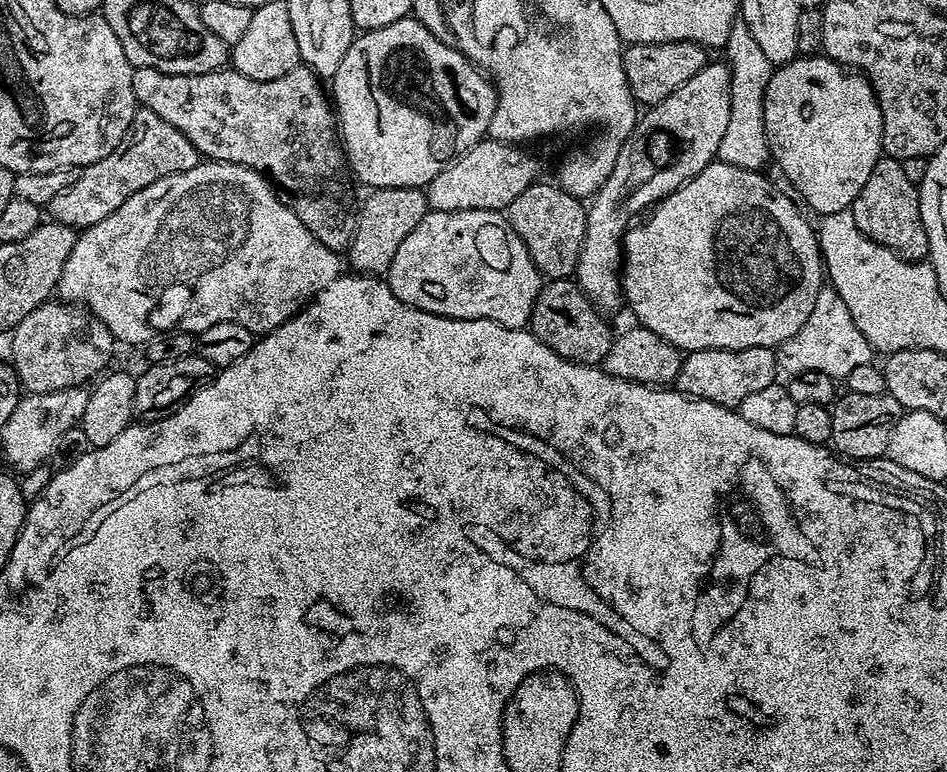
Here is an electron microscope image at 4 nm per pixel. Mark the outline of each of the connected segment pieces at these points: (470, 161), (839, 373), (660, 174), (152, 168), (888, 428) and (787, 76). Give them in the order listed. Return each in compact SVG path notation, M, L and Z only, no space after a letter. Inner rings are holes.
M485 138L477 142L466 154L452 160L426 186L428 207L433 212L458 210L507 210L510 202L531 184L537 183L540 164L528 153L527 147L508 144L504 140Z
M831 286L820 289L817 301L802 324L802 329L780 344L775 351L777 367L788 376L797 376L811 370L819 373L828 373L835 380L847 379L849 372L857 366L871 363L874 358L874 349L866 342L865 335L854 323L846 302Z
M709 62L705 64L690 82L682 82L670 98L662 98L662 102L651 105L648 112L637 119L632 132L624 139L624 145L618 150L618 158L614 162L614 170L610 170L610 178L600 187L599 192L591 197L587 205L588 221L586 234L580 251L580 261L576 263L574 273L580 289L593 304L601 309L609 310L622 300L622 245L624 233L633 223L632 216L640 211L651 209L660 203L665 196L678 190L688 180L693 180L699 172L718 157L718 146L722 146L722 134L726 134L726 126L730 123L730 82L732 72L727 63Z
M137 107L122 142L118 142L118 146L114 146L106 158L79 169L70 187L61 190L55 198L50 198L46 212L52 215L49 217L55 223L83 230L114 214L114 210L118 210L126 198L138 194L138 190L146 190L146 186L158 182L158 178L194 170L194 166L201 162L199 150L193 146L190 138L186 138L186 134L182 134L182 130L174 130L174 126L158 118L154 110Z
M845 391L831 405L830 411L832 414L831 447L848 460L878 460L887 453L890 434L894 434L894 426L898 426L906 410L900 405L898 398L888 395L887 392L854 394Z
M823 54L797 55L773 71L764 95L764 129L771 159L802 190L802 198L806 198L813 213L820 218L851 209L854 198L862 194L862 186L866 186L870 173L880 161L884 147L882 110L872 85L863 75Z

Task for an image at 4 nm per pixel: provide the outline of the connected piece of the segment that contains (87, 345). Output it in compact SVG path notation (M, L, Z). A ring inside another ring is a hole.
M45 302L30 310L16 328L11 329L12 357L10 363L20 379L20 387L25 393L53 392L78 388L95 381L109 367L112 360L112 344L114 337L94 313L85 310L79 304L71 302Z

